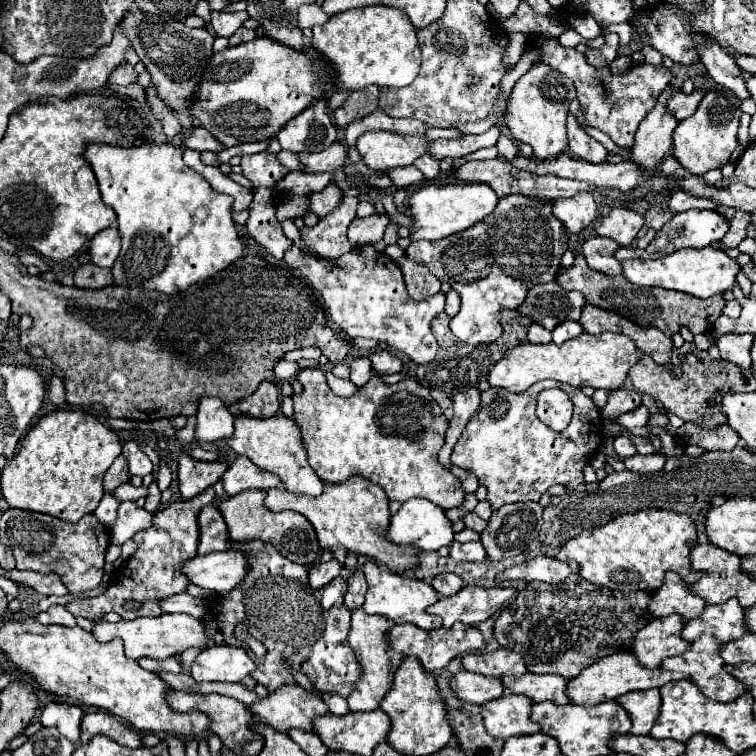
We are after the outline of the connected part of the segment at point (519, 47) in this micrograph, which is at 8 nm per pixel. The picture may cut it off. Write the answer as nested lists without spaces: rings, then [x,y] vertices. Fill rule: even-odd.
[[[508,34],[508,38],[510,38],[510,44],[508,44],[506,54],[504,54],[504,64],[514,66],[522,56],[524,46],[528,44],[528,36],[526,34]]]

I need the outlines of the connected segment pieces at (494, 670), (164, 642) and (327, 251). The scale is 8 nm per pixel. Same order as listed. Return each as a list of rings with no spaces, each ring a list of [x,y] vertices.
[[[498,648],[492,654],[466,654],[462,662],[468,672],[478,672],[478,674],[496,676],[496,678],[502,678],[504,674],[520,676],[528,672],[526,662],[520,658],[520,654],[508,648]]]
[[[162,614],[158,618],[134,618],[134,620],[120,620],[116,624],[110,622],[98,622],[94,624],[92,634],[100,642],[108,642],[112,638],[122,638],[126,656],[132,660],[138,660],[142,656],[166,660],[170,656],[180,656],[186,648],[198,648],[204,650],[206,642],[210,640],[206,636],[202,620],[190,616],[190,614]]]
[[[346,196],[342,204],[332,214],[322,218],[316,226],[304,226],[300,230],[304,244],[324,258],[338,258],[348,252],[352,244],[348,242],[346,230],[356,216],[356,204],[358,198]]]

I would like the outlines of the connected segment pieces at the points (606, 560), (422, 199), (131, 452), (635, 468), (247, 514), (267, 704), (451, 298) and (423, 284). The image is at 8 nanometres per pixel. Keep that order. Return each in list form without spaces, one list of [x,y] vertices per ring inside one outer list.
[[[646,508],[632,514],[622,514],[606,526],[582,532],[564,544],[556,558],[578,562],[582,566],[580,576],[598,586],[606,586],[610,590],[654,592],[662,586],[664,576],[670,570],[678,572],[686,584],[694,584],[704,576],[694,572],[690,564],[690,550],[696,540],[696,524],[688,514]]]
[[[426,184],[410,196],[410,212],[414,218],[414,228],[410,238],[440,240],[452,236],[484,220],[488,214],[494,212],[496,204],[498,204],[496,192],[484,184],[446,184],[446,186]]]
[[[126,442],[122,446],[122,454],[128,462],[130,476],[146,476],[146,474],[152,472],[152,468],[154,468],[152,460],[140,450],[140,446],[136,442]]]
[[[634,454],[630,458],[624,460],[626,468],[630,472],[636,474],[652,474],[652,472],[660,472],[666,464],[666,456],[662,454],[650,454],[650,456],[642,456],[642,454]]]
[[[246,490],[246,492],[240,492],[240,494],[230,496],[230,498],[220,502],[218,510],[222,512],[222,516],[228,524],[230,538],[234,542],[262,540],[262,542],[278,548],[280,554],[284,554],[292,562],[298,562],[298,564],[304,564],[304,566],[316,564],[322,558],[324,550],[320,548],[316,532],[310,526],[310,522],[304,516],[300,516],[298,512],[278,512],[276,514],[276,512],[268,510],[264,506],[264,498],[266,498],[264,490]]]
[[[282,686],[264,700],[250,706],[260,724],[272,726],[278,732],[300,728],[314,732],[314,718],[328,714],[328,706],[316,694],[308,694],[302,686]]]
[[[450,290],[446,294],[446,314],[452,318],[458,314],[458,310],[460,310],[460,296],[454,290]]]
[[[402,256],[398,260],[398,266],[404,272],[404,282],[406,282],[408,294],[414,300],[426,300],[440,292],[440,280],[434,274],[430,274],[430,270],[426,266],[412,262],[408,256]]]

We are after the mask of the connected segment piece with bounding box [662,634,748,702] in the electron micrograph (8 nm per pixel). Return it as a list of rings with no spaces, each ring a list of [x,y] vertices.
[[[702,634],[698,640],[692,642],[692,646],[690,646],[690,650],[686,654],[674,656],[674,658],[666,658],[664,664],[662,664],[662,668],[666,668],[666,670],[678,670],[682,674],[688,674],[690,680],[694,684],[698,684],[700,690],[708,698],[712,698],[712,700],[724,700],[724,702],[736,700],[744,692],[748,692],[748,686],[740,686],[740,682],[736,682],[736,678],[732,678],[732,674],[726,672],[726,664],[720,658],[720,646],[722,644],[716,638],[712,638],[708,634]]]

